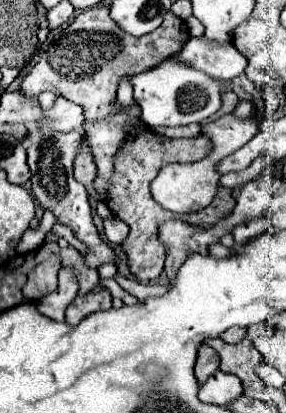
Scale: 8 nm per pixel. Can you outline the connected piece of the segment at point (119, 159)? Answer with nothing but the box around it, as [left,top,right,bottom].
[73,103,235,281]

